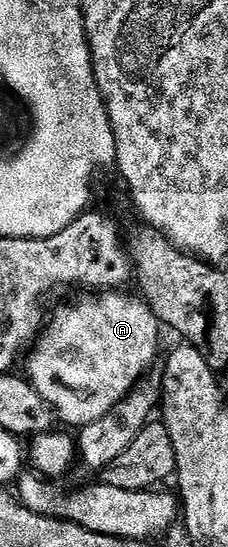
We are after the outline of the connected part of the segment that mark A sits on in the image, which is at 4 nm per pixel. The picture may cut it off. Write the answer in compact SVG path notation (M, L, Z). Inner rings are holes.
M101 291L80 293L73 303L64 303L56 312L47 316L35 343L27 352L28 373L26 379L41 395L52 411L72 426L85 427L90 421L98 421L118 401L125 399L145 378L144 370L156 359L160 347L162 324L149 304L139 298L132 299L128 291Z

